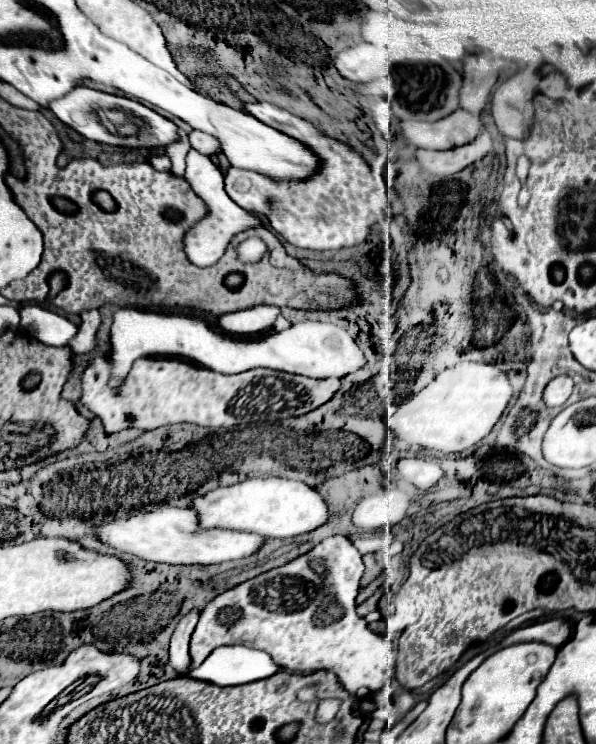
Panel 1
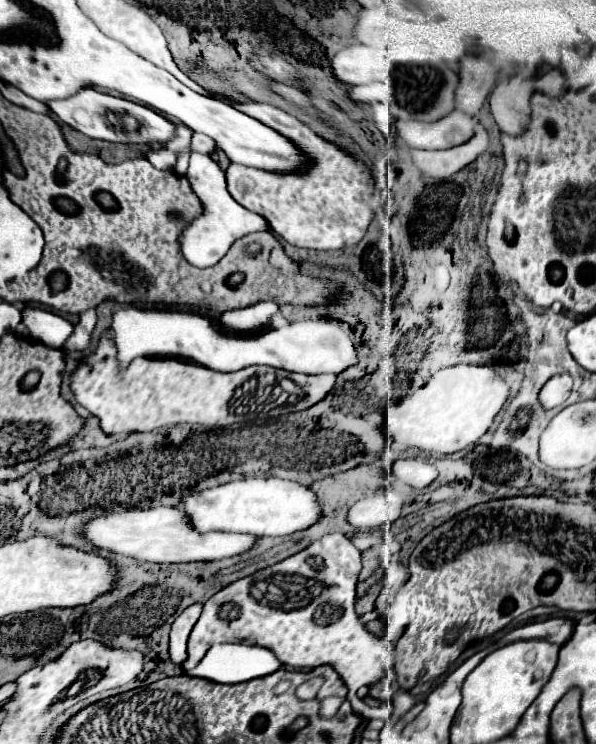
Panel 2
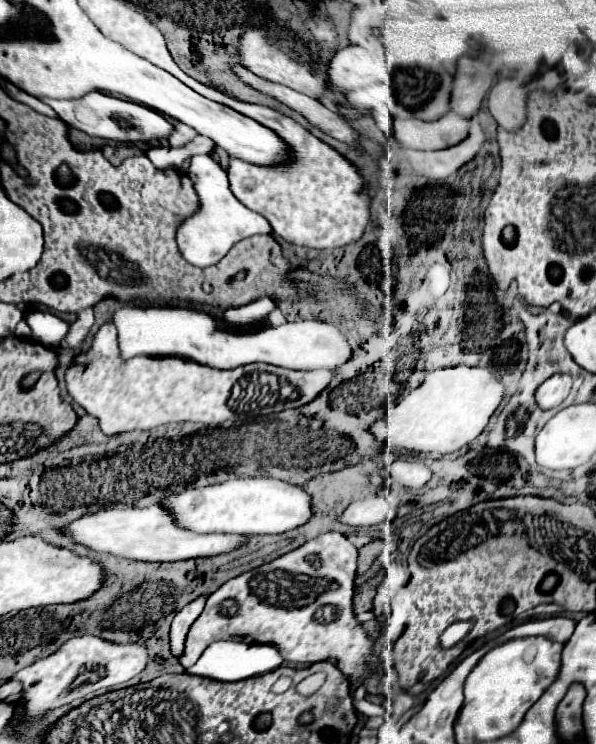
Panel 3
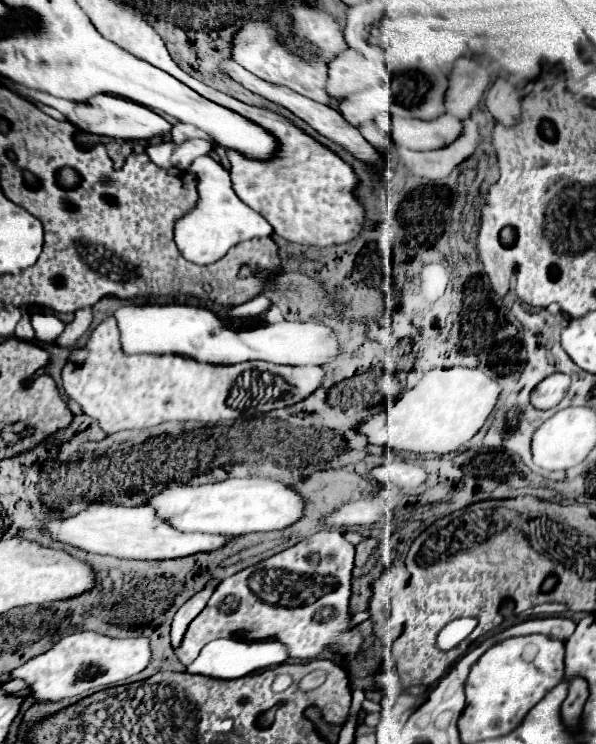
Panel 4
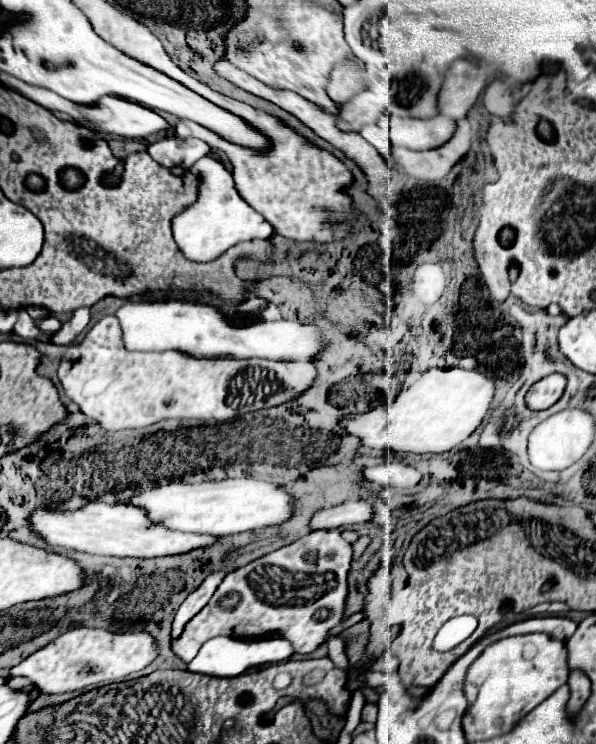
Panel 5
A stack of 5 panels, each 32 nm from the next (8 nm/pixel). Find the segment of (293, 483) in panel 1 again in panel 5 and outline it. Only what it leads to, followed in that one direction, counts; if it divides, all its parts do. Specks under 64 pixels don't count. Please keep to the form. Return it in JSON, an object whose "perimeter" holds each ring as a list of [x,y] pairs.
{"perimeter":[[[228,478],[220,482],[182,484],[168,482],[152,490],[132,496],[130,502],[148,508],[152,520],[180,532],[198,532],[212,536],[230,536],[238,532],[252,532],[280,526],[294,514],[294,496],[282,486],[258,478]]]}

